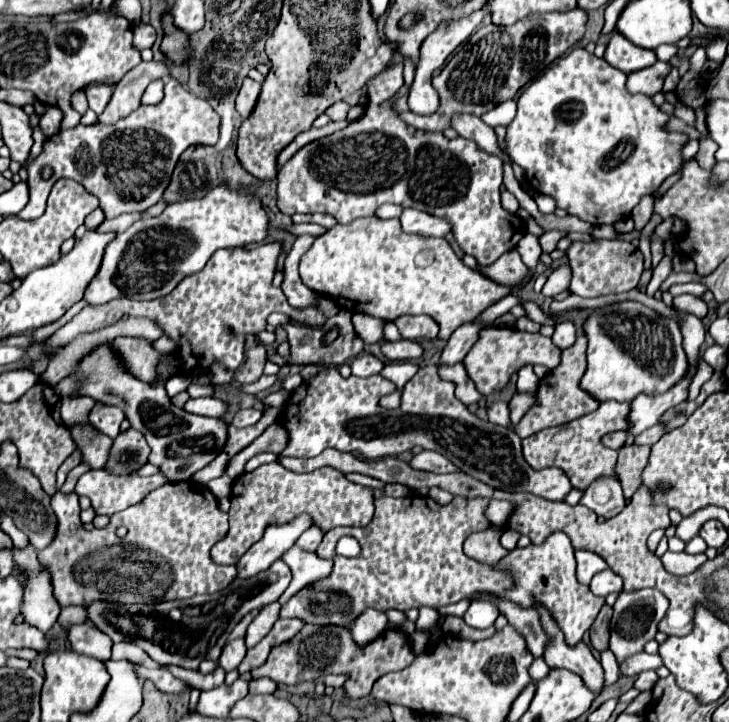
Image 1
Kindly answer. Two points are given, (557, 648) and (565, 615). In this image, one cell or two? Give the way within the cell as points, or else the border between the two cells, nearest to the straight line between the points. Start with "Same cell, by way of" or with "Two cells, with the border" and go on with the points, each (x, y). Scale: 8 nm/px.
Two cells, with the border (534, 606), (536, 602), (541, 602), (550, 609), (569, 645), (575, 646), (581, 639), (586, 638)

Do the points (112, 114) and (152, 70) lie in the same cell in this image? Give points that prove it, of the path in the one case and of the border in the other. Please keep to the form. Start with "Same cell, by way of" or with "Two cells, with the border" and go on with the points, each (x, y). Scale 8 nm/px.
Same cell, by way of (114, 106)

